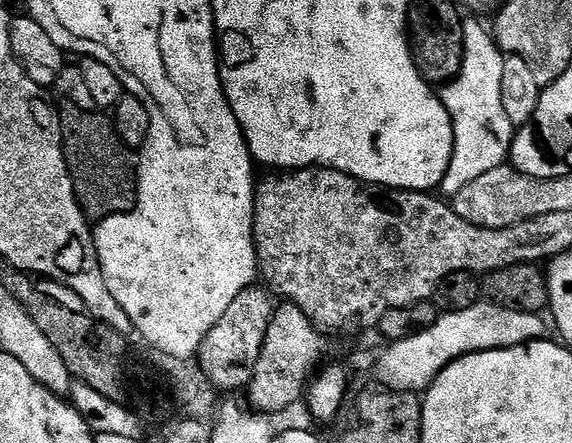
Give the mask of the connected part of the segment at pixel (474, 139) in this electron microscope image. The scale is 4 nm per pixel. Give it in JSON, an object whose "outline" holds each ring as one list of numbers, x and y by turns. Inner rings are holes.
{"outline":[[476,17,464,19,464,60,455,79,442,91,454,131,450,169,446,169,446,177,438,188,444,197,462,193,470,181,490,173,490,169,505,166,512,150,514,128,502,105,502,65,506,56,497,45,493,32,489,28,487,31,479,22,483,23]]}

